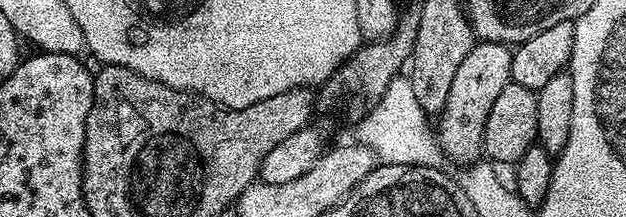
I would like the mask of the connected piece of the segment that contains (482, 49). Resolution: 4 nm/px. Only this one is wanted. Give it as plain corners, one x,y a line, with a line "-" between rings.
478,41
475,42
472,53
464,57
460,69
456,69
452,89
448,89
448,101
440,112
440,118
437,120
439,123
436,123
438,144
442,146
442,154
449,162
451,159
454,163
470,165
483,154
484,125
500,89
512,82
510,74
513,56
513,50
505,43

